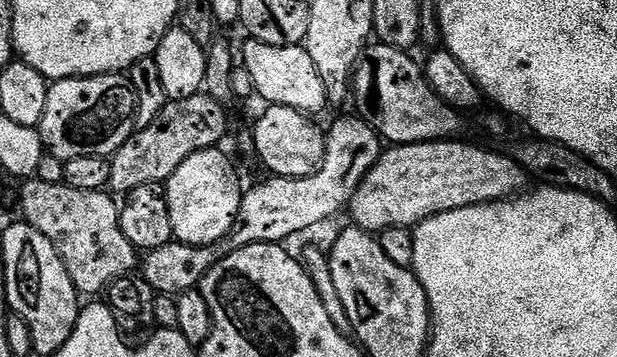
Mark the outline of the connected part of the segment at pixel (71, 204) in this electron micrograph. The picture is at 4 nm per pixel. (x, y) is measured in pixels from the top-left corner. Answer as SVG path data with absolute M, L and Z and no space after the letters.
M28 178L23 181L24 184L20 188L20 212L23 219L28 225L30 225L34 230L38 230L42 235L44 235L48 241L54 246L54 250L58 250L58 254L62 258L62 262L66 266L66 270L70 274L70 278L74 282L77 293L84 294L84 292L96 292L96 294L103 293L104 289L109 287L113 282L119 281L116 280L119 276L124 276L128 271L135 269L138 264L138 250L129 240L126 238L126 234L122 234L122 226L120 225L120 210L117 204L117 201L112 201L113 197L109 195L107 191L94 189L76 189L74 186L61 182L55 184L54 182L46 182L39 180L37 178Z

